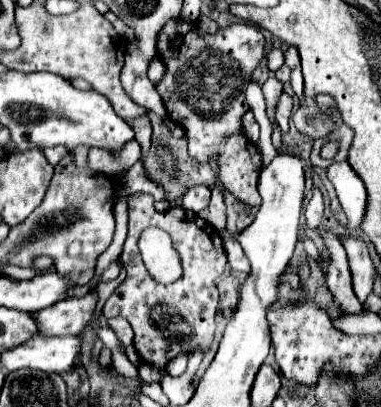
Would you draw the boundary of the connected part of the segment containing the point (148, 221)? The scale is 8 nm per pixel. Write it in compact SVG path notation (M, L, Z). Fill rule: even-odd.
M131 195L129 197L129 235L121 253L123 267L127 271L125 281L115 289L115 293L107 299L103 313L107 317L125 317L135 331L135 349L141 361L147 361L155 367L167 367L171 359L179 353L191 353L201 349L203 353L209 349L215 335L215 313L219 305L217 277L225 271L227 253L223 249L223 239L219 231L197 217L197 213L187 211L183 207L171 207L159 213L153 207L151 195ZM145 227L161 227L169 231L173 239L173 249L177 251L183 267L183 275L169 285L157 283L149 271L145 269L139 249L137 237Z

